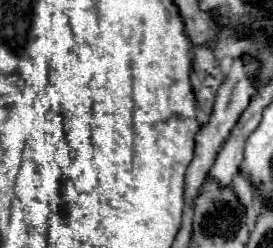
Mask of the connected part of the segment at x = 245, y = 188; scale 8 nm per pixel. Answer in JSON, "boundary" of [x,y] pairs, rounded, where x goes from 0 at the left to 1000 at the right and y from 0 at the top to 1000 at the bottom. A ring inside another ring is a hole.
{"boundary":[[[864,694],[850,750],[857,750],[864,790],[879,798],[879,815],[886,815],[901,839],[930,823],[930,758],[923,758],[916,726],[908,726],[908,718],[901,718],[886,694]]]}

